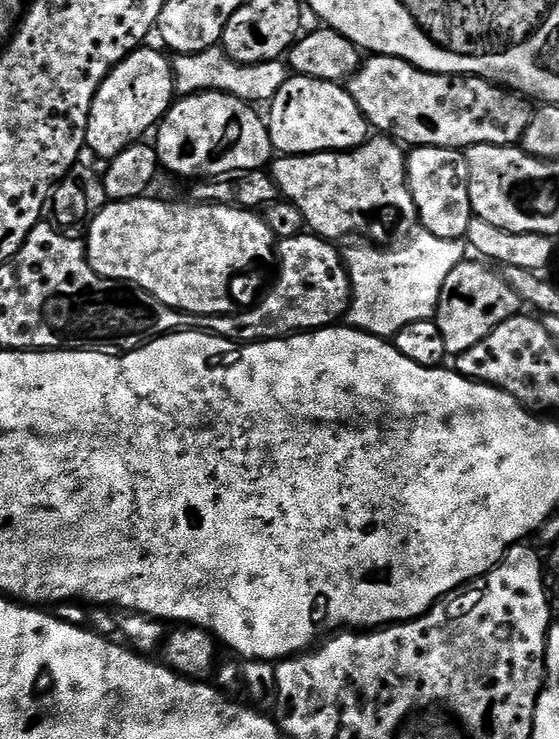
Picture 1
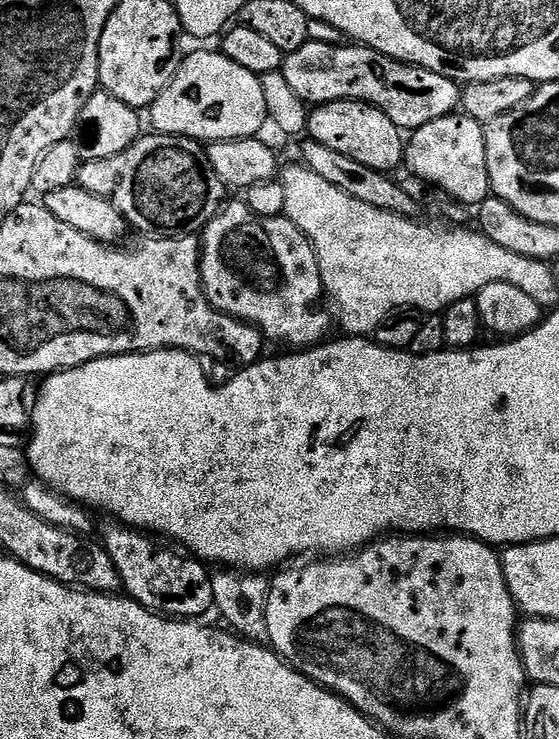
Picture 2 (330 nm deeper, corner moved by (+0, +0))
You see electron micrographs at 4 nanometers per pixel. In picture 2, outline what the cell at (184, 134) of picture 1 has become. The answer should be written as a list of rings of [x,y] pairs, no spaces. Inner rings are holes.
[[[223,51],[192,52],[180,61],[180,68],[169,82],[168,88],[162,90],[160,97],[152,103],[150,109],[152,124],[157,133],[165,136],[189,136],[192,140],[215,142],[217,140],[247,140],[261,135],[264,122],[269,119],[266,97],[263,93],[261,77],[250,70],[238,66],[238,62],[230,62]]]

